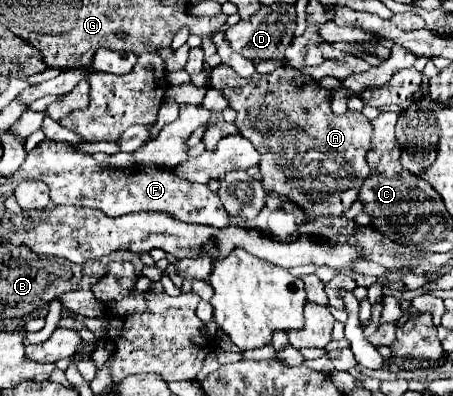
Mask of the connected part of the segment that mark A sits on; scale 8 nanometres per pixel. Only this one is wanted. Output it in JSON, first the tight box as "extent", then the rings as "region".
{"extent":[211,65,371,219],"region":[[[219,65],[219,67],[215,67],[215,69],[211,71],[211,85],[215,85],[217,89],[221,89],[223,95],[225,95],[225,99],[229,101],[229,107],[233,107],[233,109],[237,111],[235,127],[239,129],[239,133],[241,133],[245,139],[249,139],[249,141],[255,145],[255,149],[259,149],[259,153],[261,153],[261,161],[259,161],[261,183],[263,183],[263,187],[265,187],[267,193],[271,193],[271,195],[281,195],[281,197],[293,201],[309,219],[315,219],[315,217],[319,217],[319,215],[325,215],[325,217],[329,217],[329,215],[341,215],[341,213],[357,199],[357,187],[361,187],[365,175],[369,175],[367,151],[369,151],[369,147],[371,147],[371,123],[369,123],[369,119],[367,119],[363,113],[345,111],[343,115],[335,115],[335,113],[331,111],[331,107],[329,107],[329,101],[327,101],[327,93],[329,93],[329,91],[319,89],[313,79],[305,77],[303,73],[299,73],[299,71],[291,69],[291,67],[275,69],[273,73],[267,73],[267,75],[253,73],[251,77],[243,79],[243,77],[239,77],[231,67]]]}

